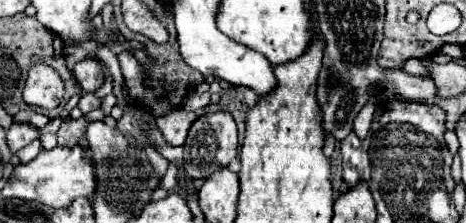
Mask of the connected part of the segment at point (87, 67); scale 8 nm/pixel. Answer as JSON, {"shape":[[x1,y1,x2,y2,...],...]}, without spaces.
{"shape":[[82,60,74,66,72,72,84,92,96,92,104,82,102,70,96,60]]}

